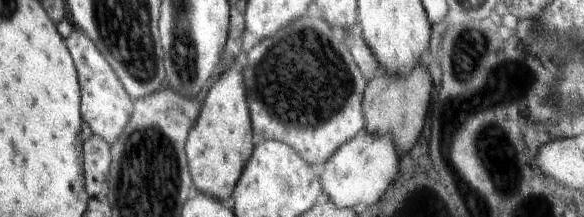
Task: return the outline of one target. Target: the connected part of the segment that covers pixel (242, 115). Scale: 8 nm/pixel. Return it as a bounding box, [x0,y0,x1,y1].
[185,61,255,201]

